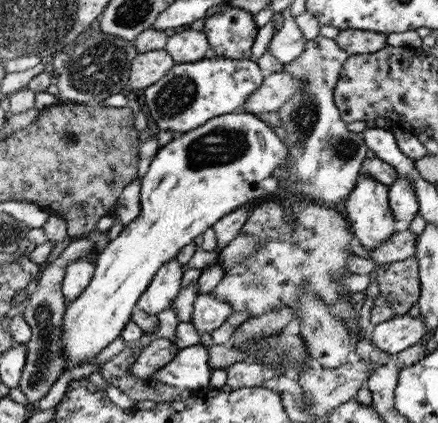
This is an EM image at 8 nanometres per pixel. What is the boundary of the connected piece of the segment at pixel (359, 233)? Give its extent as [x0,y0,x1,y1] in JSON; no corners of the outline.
[345,173,395,250]

